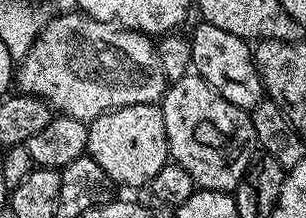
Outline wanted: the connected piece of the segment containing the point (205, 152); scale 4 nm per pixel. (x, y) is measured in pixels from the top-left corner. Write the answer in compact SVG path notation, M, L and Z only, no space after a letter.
M188 75L174 82L164 93L161 108L165 119L165 135L170 160L174 164L185 167L185 171L189 171L189 175L195 180L198 188L212 189L222 193L234 191L241 183L251 158L257 153L257 142L250 112L241 107L233 107L229 99L225 99L216 89L209 87L209 83L205 83L205 79L198 75Z

